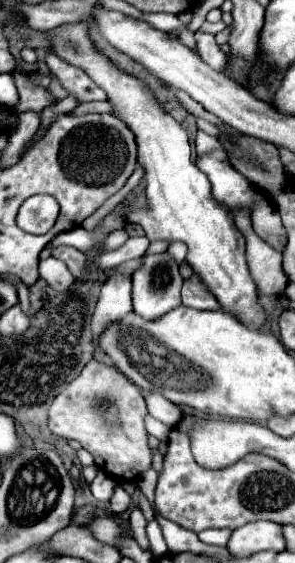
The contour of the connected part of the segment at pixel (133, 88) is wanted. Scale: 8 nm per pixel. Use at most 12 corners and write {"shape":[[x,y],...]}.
{"shape":[[88,23],[46,31],[136,137],[150,241],[184,241],[222,309],[260,327],[244,235],[214,201],[182,125],[96,49]]}

